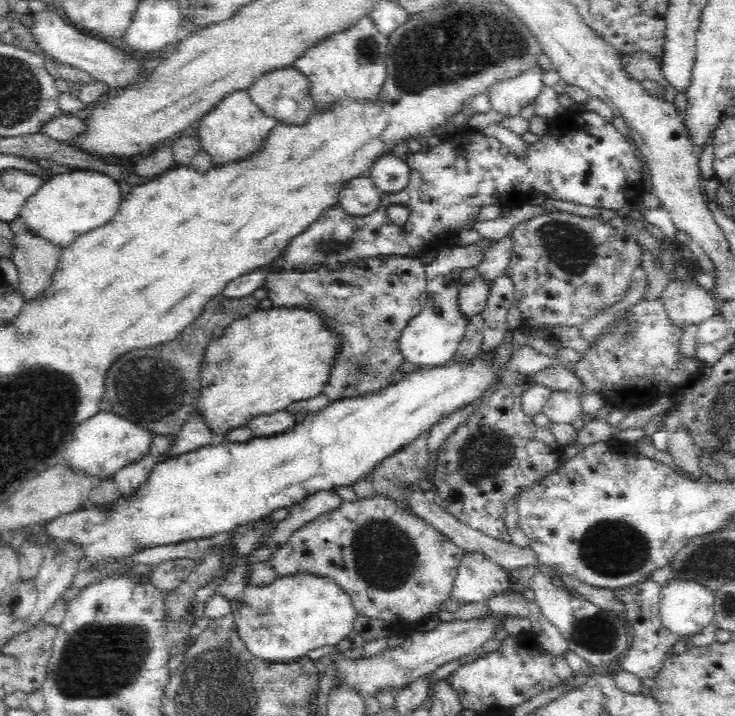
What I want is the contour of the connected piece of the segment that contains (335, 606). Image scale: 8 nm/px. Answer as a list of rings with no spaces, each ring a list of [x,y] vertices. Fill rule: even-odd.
[[[296,574],[277,578],[269,586],[247,585],[238,598],[230,601],[238,635],[248,650],[256,657],[277,663],[291,663],[306,657],[310,650],[322,646],[336,646],[352,630],[359,626],[360,617],[354,607],[354,601],[337,580],[329,576],[314,574]]]

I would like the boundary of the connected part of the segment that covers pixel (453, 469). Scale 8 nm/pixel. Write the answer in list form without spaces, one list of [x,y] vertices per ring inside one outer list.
[[[506,384],[489,395],[436,451],[435,474],[431,480],[433,488],[437,490],[436,501],[446,512],[454,515],[462,524],[506,543],[511,542],[504,523],[506,506],[510,500],[528,492],[540,479],[557,469],[567,454],[555,439],[551,428],[544,428],[544,443],[538,441],[536,434],[542,428],[538,428],[532,417],[522,409],[523,394],[524,387]]]

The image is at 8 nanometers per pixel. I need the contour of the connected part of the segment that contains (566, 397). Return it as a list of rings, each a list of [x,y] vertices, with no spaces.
[[[565,390],[553,391],[541,410],[552,425],[572,425],[574,420],[581,418],[581,397]]]

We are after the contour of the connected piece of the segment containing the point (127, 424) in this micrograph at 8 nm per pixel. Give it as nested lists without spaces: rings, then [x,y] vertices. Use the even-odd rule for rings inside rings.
[[[112,410],[98,411],[72,431],[71,439],[64,445],[64,460],[74,469],[86,471],[90,475],[112,477],[118,470],[142,460],[144,456],[149,456],[154,436],[155,434],[150,430],[137,426],[130,419],[117,415]]]

